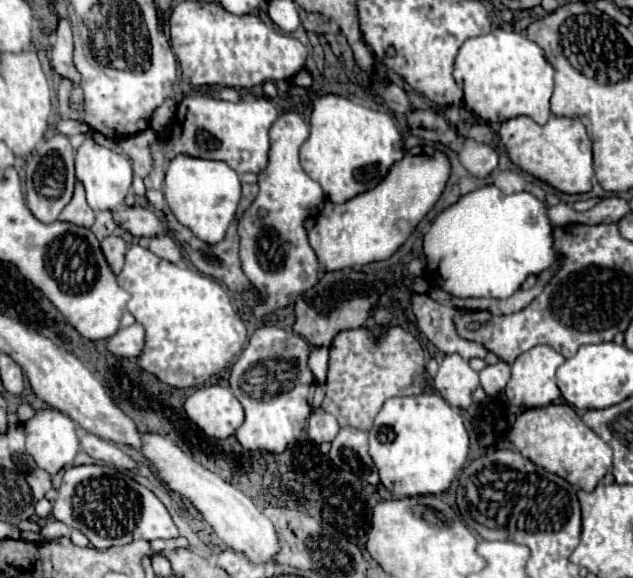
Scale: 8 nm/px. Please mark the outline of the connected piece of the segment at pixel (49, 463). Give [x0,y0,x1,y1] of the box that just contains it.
[25,409,81,475]

